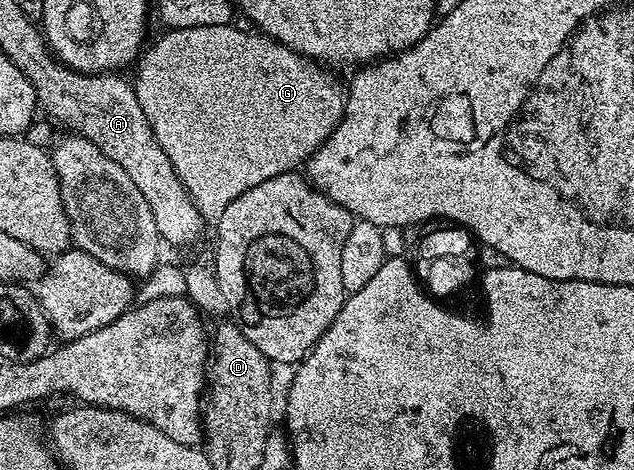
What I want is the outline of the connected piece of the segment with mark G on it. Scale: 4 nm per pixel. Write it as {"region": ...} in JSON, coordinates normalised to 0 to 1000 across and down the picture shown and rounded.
{"region":[[[363,51],[360,55],[309,55],[281,64],[262,62],[259,70],[260,74],[249,89],[237,87],[218,121],[213,134],[216,166],[213,164],[210,185],[219,204],[219,221],[226,228],[226,238],[244,281],[244,298],[251,298],[257,323],[263,323],[282,383],[295,400],[301,426],[314,443],[319,466],[325,474],[344,472],[352,460],[352,449],[358,445],[358,434],[364,434],[364,426],[383,417],[383,409],[402,400],[402,391],[415,391],[415,383],[427,383],[442,370],[467,364],[470,355],[486,345],[487,330],[495,328],[528,281],[528,272],[544,243],[546,185],[539,177],[536,183],[519,160],[524,155],[514,143],[495,132],[492,123],[479,123],[478,117],[468,115],[431,81],[418,79],[410,68],[391,72],[390,66],[379,64],[374,51]]]}

